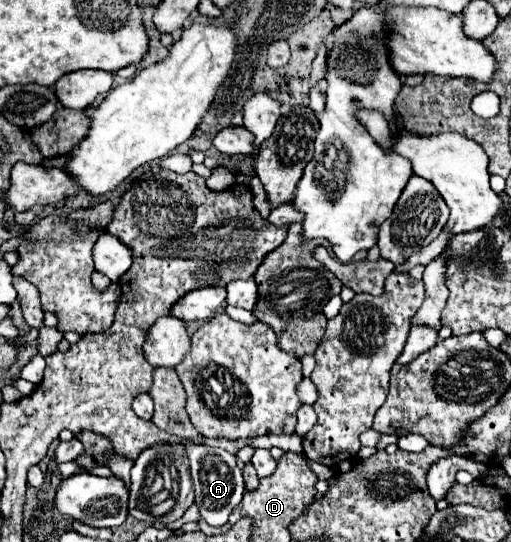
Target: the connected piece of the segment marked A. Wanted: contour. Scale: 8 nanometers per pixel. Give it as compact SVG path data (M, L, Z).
M188 444L186 456L192 466L192 482L196 490L196 506L200 510L200 518L210 526L224 526L234 506L240 504L246 486L242 478L242 470L236 466L236 456L222 448L210 448L200 444Z

